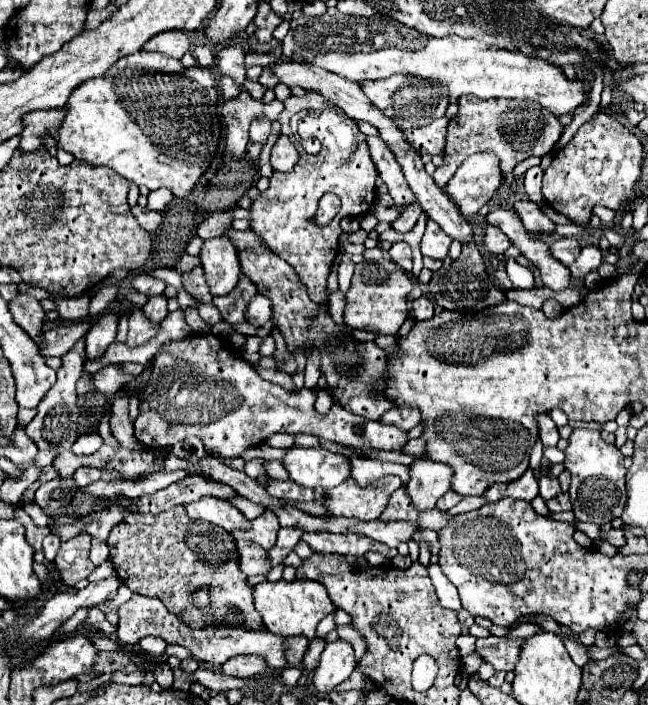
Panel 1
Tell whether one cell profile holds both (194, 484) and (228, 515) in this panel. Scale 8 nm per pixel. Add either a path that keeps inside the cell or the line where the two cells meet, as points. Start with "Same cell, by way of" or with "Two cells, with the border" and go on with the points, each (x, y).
Two cells, with the border (185, 506), (190, 505), (191, 503), (196, 503), (197, 501), (199, 501), (199, 499), (209, 497), (224, 499), (225, 501), (233, 501)

